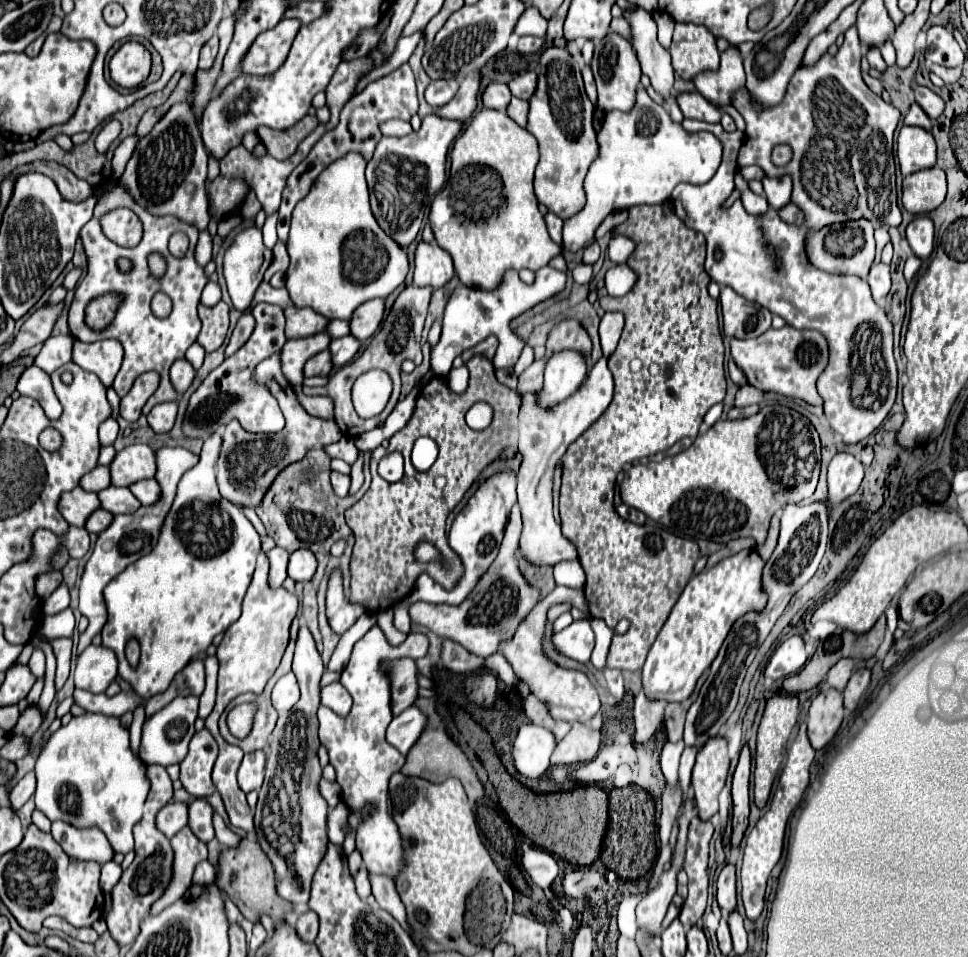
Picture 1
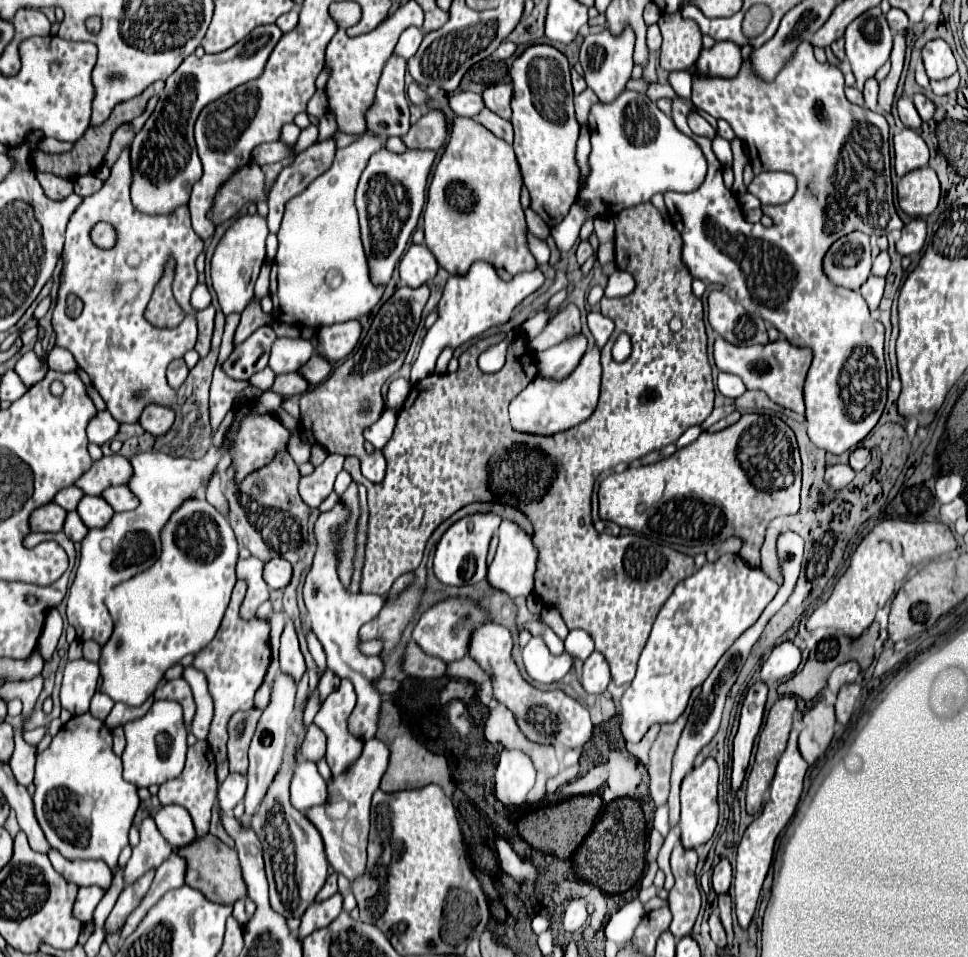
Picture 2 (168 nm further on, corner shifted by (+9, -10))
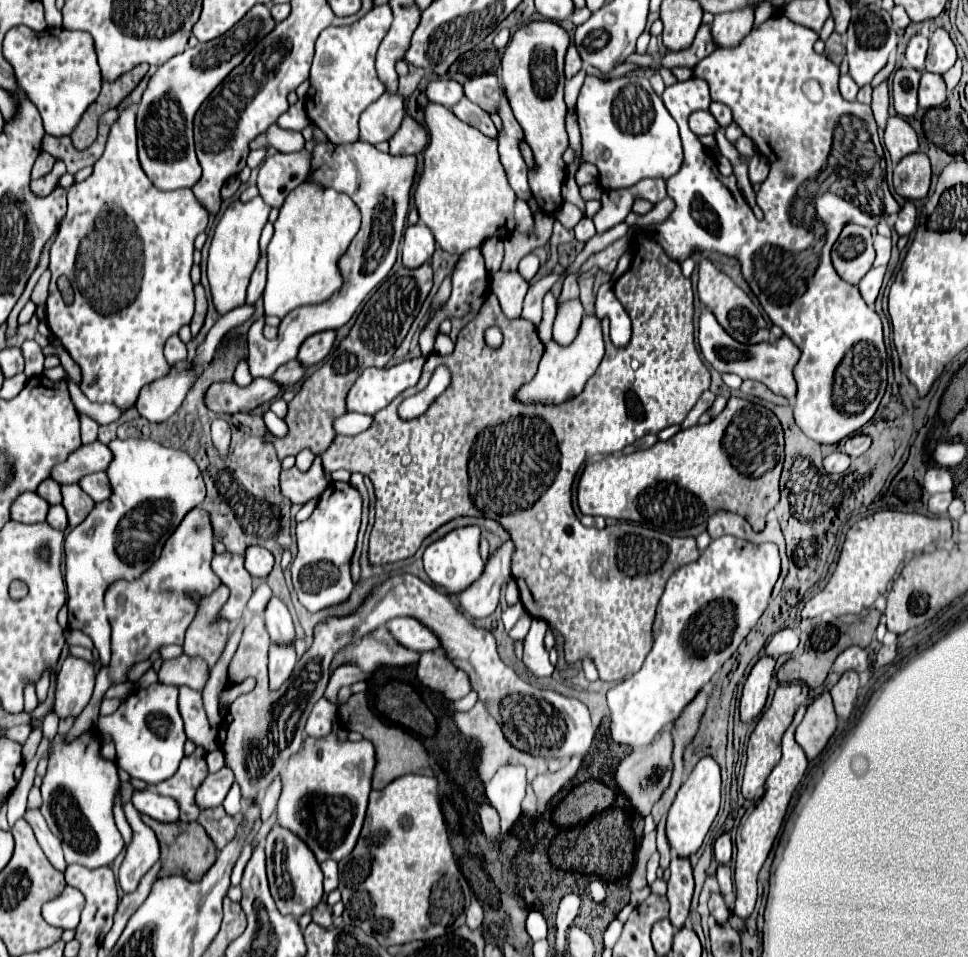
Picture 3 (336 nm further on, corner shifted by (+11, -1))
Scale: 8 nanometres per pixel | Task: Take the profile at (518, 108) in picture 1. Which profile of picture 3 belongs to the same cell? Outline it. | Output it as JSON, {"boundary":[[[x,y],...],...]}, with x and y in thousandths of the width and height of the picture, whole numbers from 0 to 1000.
{"boundary":[[[477,102],[471,111],[467,111],[467,117],[481,130],[494,134],[496,138],[504,140],[504,142],[512,142],[514,136],[506,123],[504,117],[500,117],[496,111],[492,111],[490,107],[483,107],[483,102]]]}

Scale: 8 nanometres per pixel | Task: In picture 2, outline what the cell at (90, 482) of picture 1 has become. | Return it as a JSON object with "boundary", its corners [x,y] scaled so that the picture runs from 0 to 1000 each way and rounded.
{"boundary":[[[68,509],[64,513],[60,513],[56,517],[56,526],[60,526],[64,532],[68,534],[79,534],[79,528],[81,528],[81,521],[85,519],[87,515],[81,513],[81,509]]]}

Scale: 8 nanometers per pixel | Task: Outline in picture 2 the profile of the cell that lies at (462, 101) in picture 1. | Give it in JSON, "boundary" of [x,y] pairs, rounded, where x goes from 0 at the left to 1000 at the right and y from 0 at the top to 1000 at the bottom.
{"boundary":[[[442,116],[432,129],[424,131],[424,137],[415,141],[419,156],[446,156],[452,158],[463,141],[463,129],[457,116]]]}

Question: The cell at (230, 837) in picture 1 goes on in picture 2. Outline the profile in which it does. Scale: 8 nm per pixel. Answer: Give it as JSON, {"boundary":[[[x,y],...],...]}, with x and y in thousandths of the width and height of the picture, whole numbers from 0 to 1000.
{"boundary":[[[205,774],[202,778],[194,781],[194,793],[192,793],[192,801],[190,801],[188,810],[165,820],[163,835],[165,835],[167,841],[188,841],[188,843],[196,850],[196,854],[198,854],[198,858],[200,858],[202,873],[207,875],[207,873],[213,873],[213,870],[215,870],[217,847],[219,847],[219,843],[221,843],[223,824],[225,824],[225,814],[223,814],[221,789],[219,789],[215,776]]]}

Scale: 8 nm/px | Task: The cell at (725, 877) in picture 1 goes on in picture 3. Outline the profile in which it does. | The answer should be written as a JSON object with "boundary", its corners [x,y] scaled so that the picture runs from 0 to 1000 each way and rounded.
{"boundary":[[[746,871],[740,882],[738,882],[738,894],[744,903],[754,903],[754,894],[756,894],[756,880],[754,880],[754,871]]]}

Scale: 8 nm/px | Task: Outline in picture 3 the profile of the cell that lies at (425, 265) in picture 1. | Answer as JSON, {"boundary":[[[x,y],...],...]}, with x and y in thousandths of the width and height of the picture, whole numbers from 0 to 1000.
{"boundary":[[[432,232],[430,236],[421,236],[417,242],[415,257],[415,274],[419,280],[434,280],[444,274],[448,265],[448,249],[442,236]]]}

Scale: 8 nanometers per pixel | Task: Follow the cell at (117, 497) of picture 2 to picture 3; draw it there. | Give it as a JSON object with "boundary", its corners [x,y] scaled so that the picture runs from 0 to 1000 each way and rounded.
{"boundary":[[[99,493],[99,495],[87,497],[81,506],[85,508],[85,512],[87,512],[97,525],[105,525],[105,522],[110,522],[112,518],[116,518],[116,510],[112,508],[112,497],[110,497],[110,493]]]}

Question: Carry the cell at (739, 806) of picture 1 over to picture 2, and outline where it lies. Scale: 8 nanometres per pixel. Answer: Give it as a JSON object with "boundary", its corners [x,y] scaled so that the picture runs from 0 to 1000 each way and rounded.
{"boundary":[[[781,712],[767,735],[764,743],[764,758],[762,766],[758,770],[758,799],[756,799],[756,824],[764,824],[769,806],[773,801],[773,793],[779,781],[779,772],[785,764],[787,749],[789,749],[789,739],[791,739],[791,724],[793,718],[789,712]]]}

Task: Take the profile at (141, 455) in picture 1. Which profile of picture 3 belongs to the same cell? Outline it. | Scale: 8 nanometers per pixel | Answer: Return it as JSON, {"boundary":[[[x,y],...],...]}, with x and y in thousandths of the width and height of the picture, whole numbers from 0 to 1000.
{"boundary":[[[95,462],[95,464],[85,464],[76,474],[70,476],[68,483],[60,485],[54,491],[54,499],[62,506],[79,506],[87,495],[103,493],[110,491],[116,483],[116,474],[110,464],[105,462]]]}

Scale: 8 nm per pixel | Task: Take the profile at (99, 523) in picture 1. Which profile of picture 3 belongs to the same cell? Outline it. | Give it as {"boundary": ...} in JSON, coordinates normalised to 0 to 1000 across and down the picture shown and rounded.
{"boundary":[[[60,527],[60,529],[52,529],[48,543],[50,543],[56,552],[60,552],[60,554],[68,554],[68,552],[70,552],[70,543],[68,543],[68,541],[70,541],[70,539],[66,537],[66,529]]]}

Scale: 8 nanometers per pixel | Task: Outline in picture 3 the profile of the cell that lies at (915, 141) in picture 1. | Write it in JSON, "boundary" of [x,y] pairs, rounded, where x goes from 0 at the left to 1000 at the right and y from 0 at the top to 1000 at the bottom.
{"boundary":[[[930,121],[917,123],[917,132],[913,138],[913,150],[915,150],[924,171],[928,171],[934,163],[948,159],[946,136]]]}

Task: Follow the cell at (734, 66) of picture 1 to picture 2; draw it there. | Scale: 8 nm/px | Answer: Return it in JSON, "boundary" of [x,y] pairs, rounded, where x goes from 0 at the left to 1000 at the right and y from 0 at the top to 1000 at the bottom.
{"boundary":[[[740,43],[738,49],[727,51],[719,64],[719,76],[738,80],[758,80],[767,68],[767,53],[756,43]]]}

